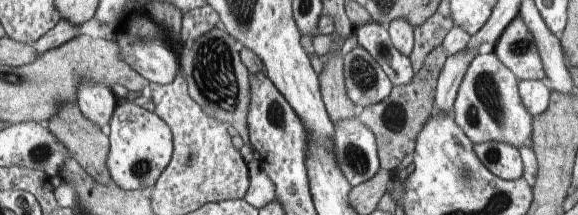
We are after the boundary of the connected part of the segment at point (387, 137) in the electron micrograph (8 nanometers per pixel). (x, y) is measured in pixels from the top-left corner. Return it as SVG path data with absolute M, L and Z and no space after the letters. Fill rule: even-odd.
M438 45L428 53L424 65L408 85L393 86L391 94L380 103L359 110L360 121L376 134L377 152L381 167L385 171L393 172L402 157L414 153L414 141L420 135L421 129L428 123L429 117L433 115L437 97L437 81L444 71L445 61L449 59L449 53L444 45Z

